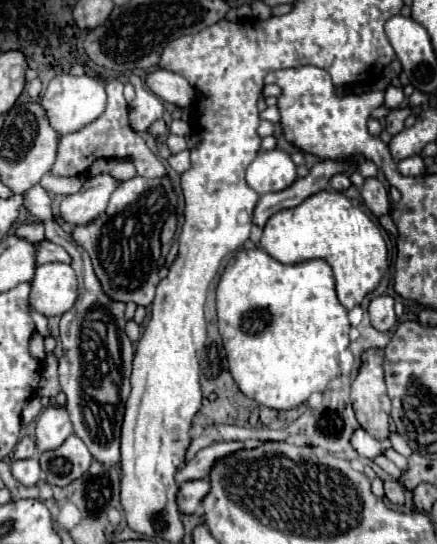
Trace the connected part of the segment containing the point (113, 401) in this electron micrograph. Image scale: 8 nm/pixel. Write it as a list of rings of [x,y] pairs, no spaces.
[[[41,184],[33,186],[25,194],[25,208],[43,220],[45,238],[49,242],[61,244],[73,258],[71,266],[77,272],[79,298],[75,306],[61,316],[59,322],[63,344],[63,356],[59,360],[59,384],[67,394],[67,410],[71,414],[75,434],[87,444],[93,458],[105,466],[113,466],[115,460],[111,460],[111,442],[119,442],[133,362],[133,344],[125,334],[125,304],[111,300],[103,292],[87,252],[75,244],[71,236],[53,220],[51,198]]]

